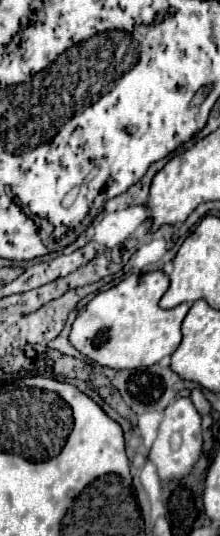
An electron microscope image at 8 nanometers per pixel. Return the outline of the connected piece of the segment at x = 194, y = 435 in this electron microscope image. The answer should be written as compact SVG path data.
M179 397L175 399L163 415L163 421L159 425L159 437L151 447L149 459L151 463L155 463L161 481L169 483L169 481L177 481L189 475L189 471L195 467L195 463L199 461L201 455L201 447L203 447L203 433L201 433L201 415L195 409L195 405L191 403L189 397Z

